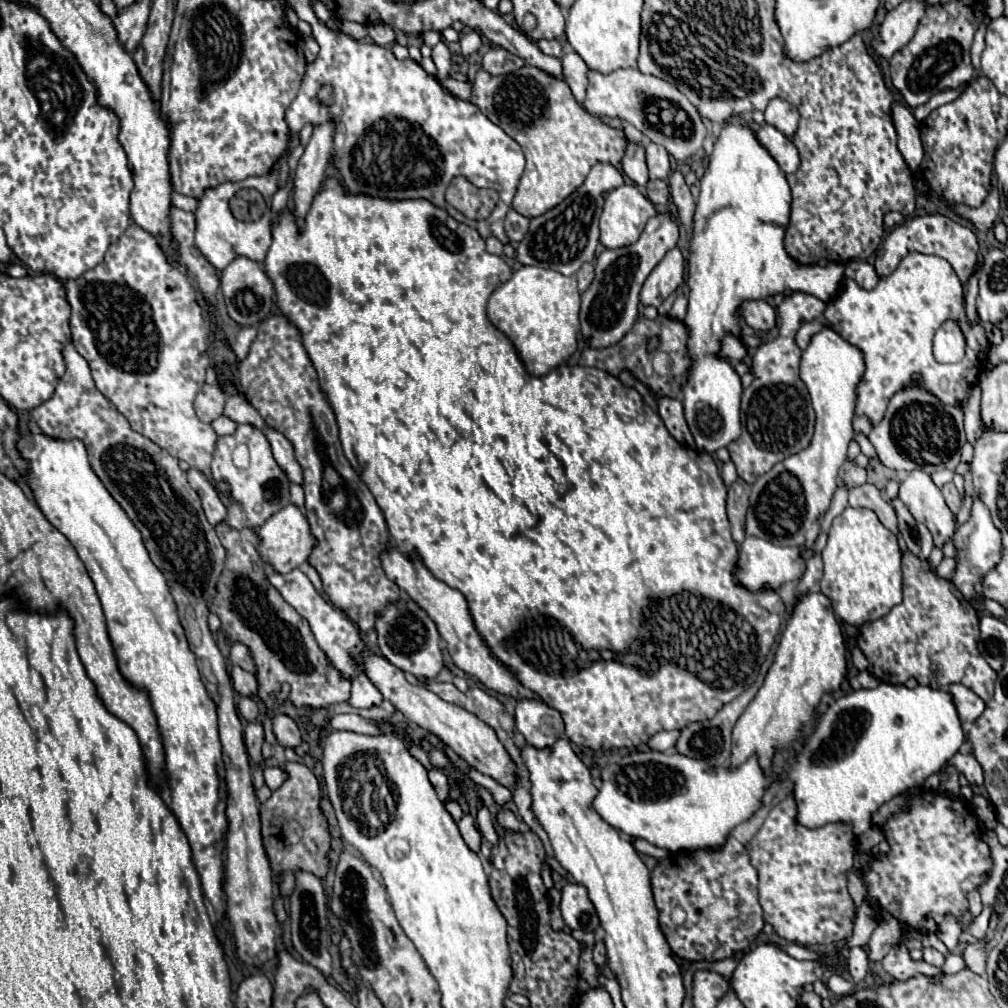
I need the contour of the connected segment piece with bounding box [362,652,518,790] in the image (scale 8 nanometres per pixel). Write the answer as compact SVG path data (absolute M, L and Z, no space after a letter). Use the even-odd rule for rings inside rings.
M364 652L362 662L364 662L364 672L378 686L382 696L386 700L390 700L394 704L394 708L400 710L408 720L412 720L418 726L426 728L428 732L436 734L446 746L450 746L472 768L480 770L482 774L490 776L490 778L494 778L498 784L506 786L508 790L516 788L516 784L518 784L516 762L510 758L508 750L504 748L504 744L496 736L494 728L490 728L486 722L482 722L472 712L468 712L468 710L464 710L456 704L448 704L448 702L440 700L424 684L410 684L408 678L404 676L404 672L398 670L396 666L388 664L388 660L384 660L382 656L374 656L370 652Z

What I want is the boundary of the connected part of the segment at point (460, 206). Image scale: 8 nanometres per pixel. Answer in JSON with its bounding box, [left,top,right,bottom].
[446,176,496,220]

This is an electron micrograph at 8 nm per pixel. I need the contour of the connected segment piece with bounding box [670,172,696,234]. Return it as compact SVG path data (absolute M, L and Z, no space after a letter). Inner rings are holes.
M674 172L670 176L670 194L672 194L672 202L676 204L678 210L678 220L686 226L688 234L692 232L692 224L694 224L694 212L696 212L696 202L688 190L688 186L684 184L684 176L680 172Z

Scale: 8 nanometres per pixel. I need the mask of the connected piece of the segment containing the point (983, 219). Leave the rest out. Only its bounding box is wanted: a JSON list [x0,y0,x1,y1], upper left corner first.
[954,172,1000,230]

